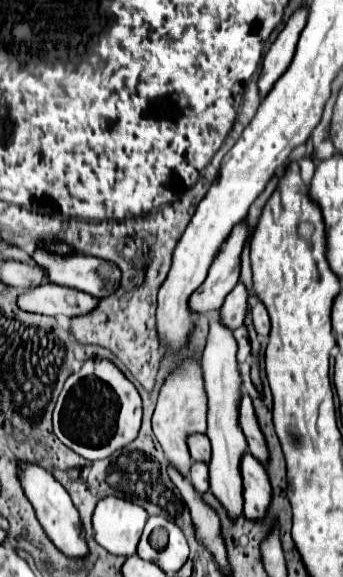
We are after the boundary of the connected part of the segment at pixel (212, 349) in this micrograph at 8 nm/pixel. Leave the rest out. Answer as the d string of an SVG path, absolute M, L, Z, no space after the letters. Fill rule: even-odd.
M220 319L210 321L210 335L202 357L206 393L208 393L208 439L212 443L210 467L210 491L226 507L228 515L234 519L242 513L242 479L240 479L240 455L244 455L246 439L238 425L238 403L240 403L240 373L236 363L236 339L232 331L220 327Z

